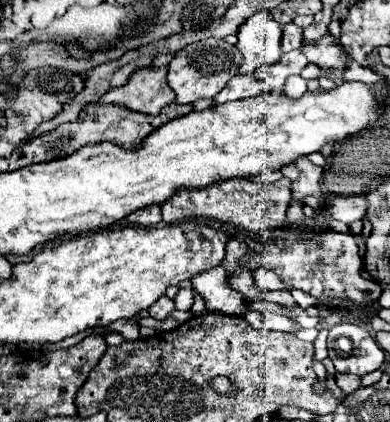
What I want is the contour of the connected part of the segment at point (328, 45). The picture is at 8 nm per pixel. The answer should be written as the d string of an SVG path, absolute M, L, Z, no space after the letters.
M326 32L322 38L304 44L302 52L312 64L326 72L336 86L344 82L344 70L350 66L350 58L344 54L340 40L336 36Z

